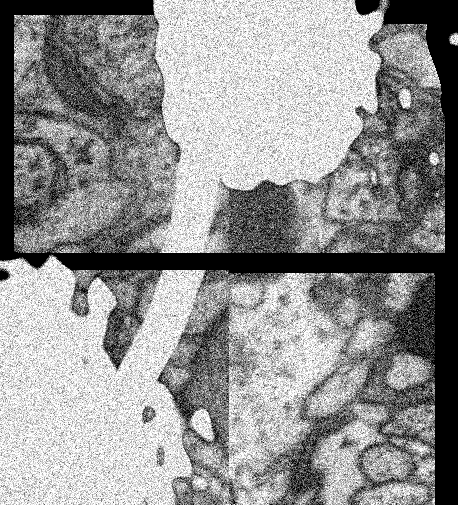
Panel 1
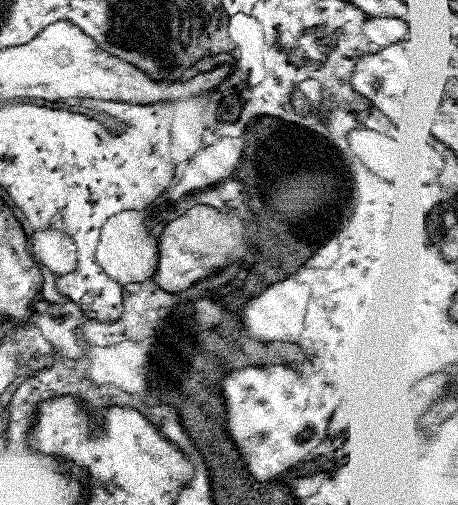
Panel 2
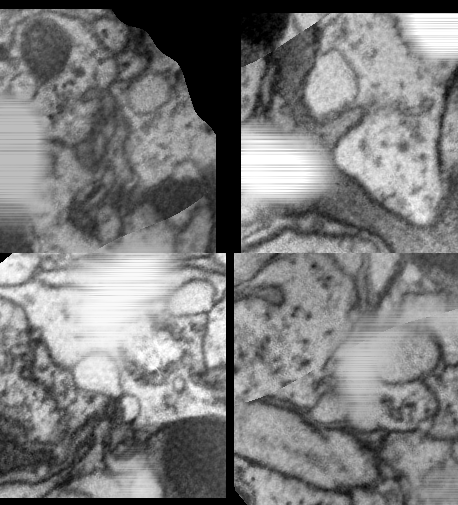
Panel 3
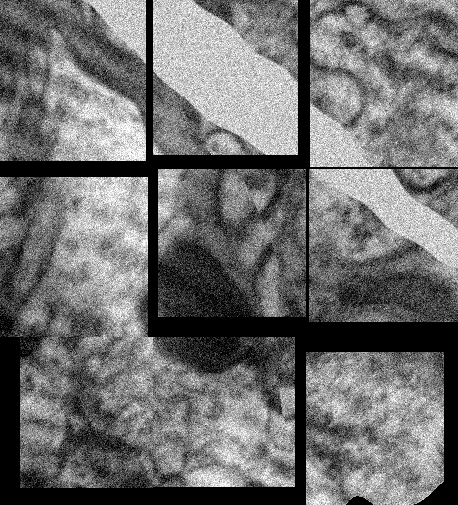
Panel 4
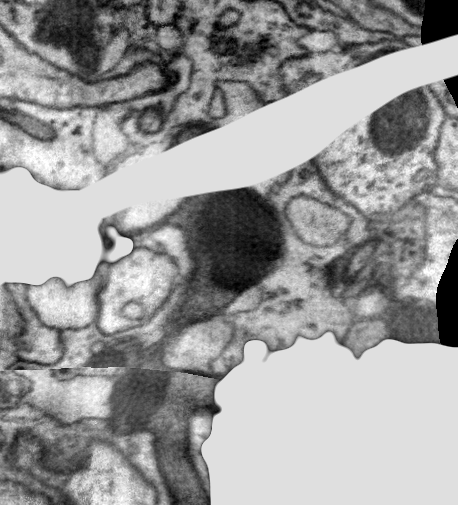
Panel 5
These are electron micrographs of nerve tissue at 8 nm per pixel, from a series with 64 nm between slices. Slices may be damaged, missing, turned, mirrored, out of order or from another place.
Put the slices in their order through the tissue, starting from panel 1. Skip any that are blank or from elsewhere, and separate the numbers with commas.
1, 4, 3, 2, 5

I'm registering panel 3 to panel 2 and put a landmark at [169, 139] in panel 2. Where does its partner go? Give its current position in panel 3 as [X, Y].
[330, 263]

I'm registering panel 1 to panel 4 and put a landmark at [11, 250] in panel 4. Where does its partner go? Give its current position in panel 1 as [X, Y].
[372, 391]

